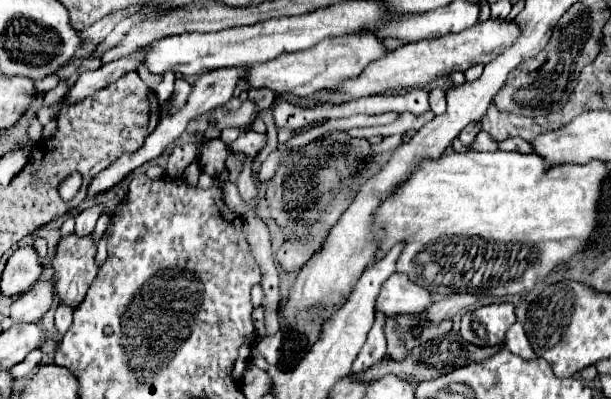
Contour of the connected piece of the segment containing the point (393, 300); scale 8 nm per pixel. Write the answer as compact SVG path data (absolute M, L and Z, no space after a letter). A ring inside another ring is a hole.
M394 273L384 281L380 297L376 297L376 311L394 317L400 313L420 313L432 305L430 291L414 285L406 275Z

